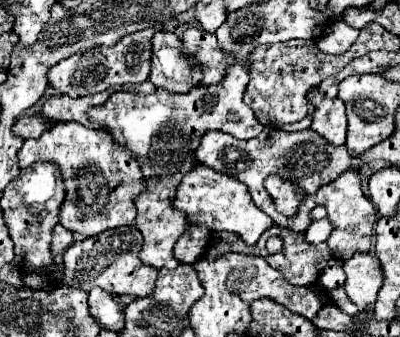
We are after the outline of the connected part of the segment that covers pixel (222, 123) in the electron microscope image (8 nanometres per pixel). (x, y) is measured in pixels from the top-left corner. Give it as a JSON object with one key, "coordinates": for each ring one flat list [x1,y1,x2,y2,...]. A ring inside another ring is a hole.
{"coordinates":[[236,61,222,83,218,85,208,85,208,87,194,87,190,93,186,95,174,95,174,93,168,93,166,89,156,89,152,95,144,95,144,93,112,93,110,99,100,105,100,107,94,107,90,109,90,121,96,121,100,125,106,127,106,131,112,133,114,141,128,147,134,155,136,155,136,161,140,163,140,169,142,169,142,175,144,175,144,181,146,181,146,189,142,193,138,193,138,197,134,197,134,205,138,209,138,215,136,215,136,227,140,229,142,233,142,249,140,249,140,261,146,263,146,265,152,265,156,269,160,267,166,267,166,269,174,269,178,265,178,261,174,259,172,255,172,249,176,245,176,241,180,239,180,235,184,233,184,225,186,225,186,215,178,209,174,209,174,197,176,197,176,187,180,185,182,177,194,169,194,163,196,163,196,149,200,145,200,139,202,139,202,133,208,133,208,131,224,131,224,133,230,133,230,135,236,135,238,139,246,139,244,135,252,135,252,137,258,137,264,129,264,125,254,117,252,109,248,105,244,105,242,97,244,97,244,91,246,91,246,85,248,85,248,71,244,69,242,61]]}

